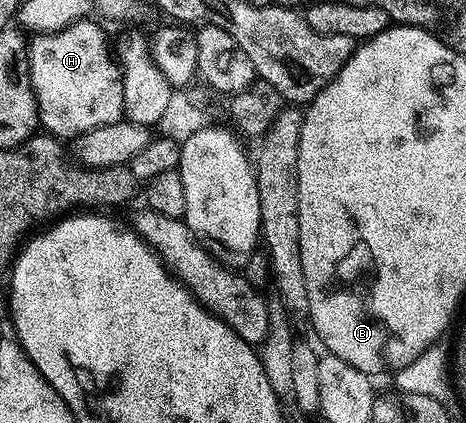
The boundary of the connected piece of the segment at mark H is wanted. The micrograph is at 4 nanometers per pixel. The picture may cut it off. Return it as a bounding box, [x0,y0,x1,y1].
[28,18,116,141]

